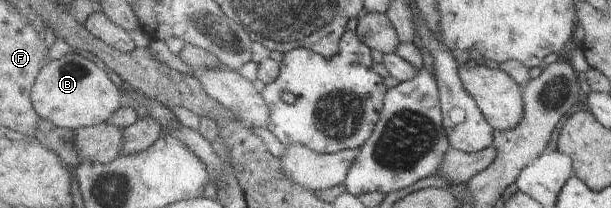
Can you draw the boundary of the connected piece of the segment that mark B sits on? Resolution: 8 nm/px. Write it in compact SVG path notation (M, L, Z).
M66 54L40 70L32 92L32 103L41 118L58 127L77 130L107 123L122 107L122 95L110 75L94 61L81 55Z

